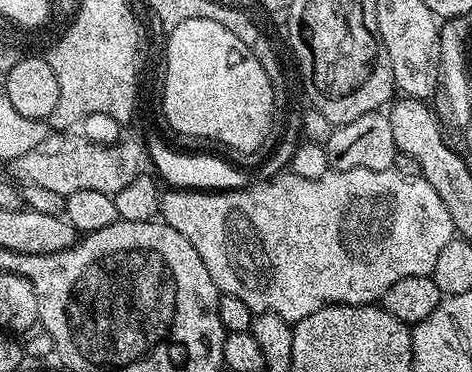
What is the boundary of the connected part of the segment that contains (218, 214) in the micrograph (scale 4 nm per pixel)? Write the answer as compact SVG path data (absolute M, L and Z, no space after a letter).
M394 169L330 170L329 173L319 176L319 180L303 180L303 176L282 172L270 181L262 181L256 185L249 184L245 189L220 192L169 188L162 193L159 211L160 221L175 228L175 232L183 232L183 236L191 240L203 264L207 264L207 272L211 272L211 280L215 280L217 289L222 294L239 296L239 300L243 300L243 304L247 304L247 308L251 308L254 315L278 314L280 318L292 324L303 320L303 316L311 316L311 312L319 312L319 308L324 306L368 306L376 303L387 292L387 288L391 288L391 284L396 284L407 276L432 275L435 260L439 260L439 252L443 252L443 248L447 248L447 244L455 236L451 216L443 200L439 200L435 188L431 188L431 184L427 184L425 178L404 178Z

